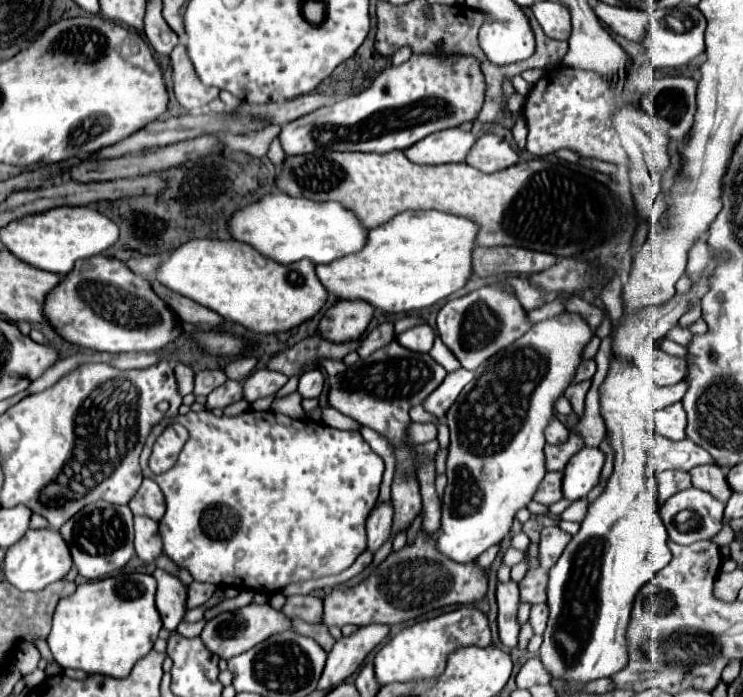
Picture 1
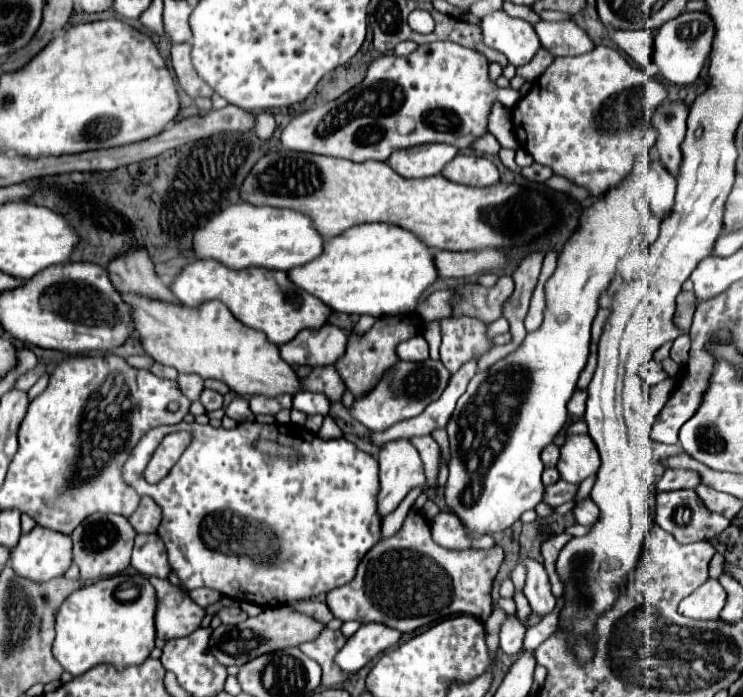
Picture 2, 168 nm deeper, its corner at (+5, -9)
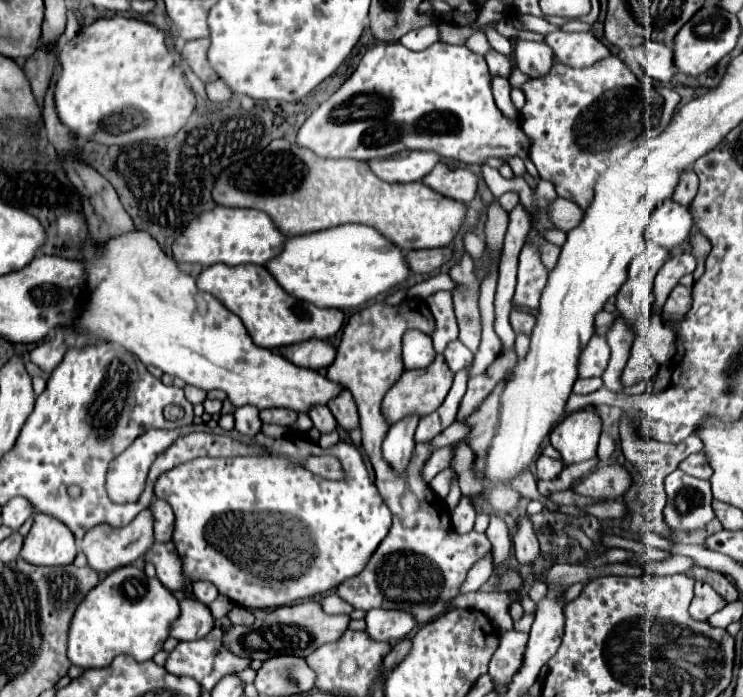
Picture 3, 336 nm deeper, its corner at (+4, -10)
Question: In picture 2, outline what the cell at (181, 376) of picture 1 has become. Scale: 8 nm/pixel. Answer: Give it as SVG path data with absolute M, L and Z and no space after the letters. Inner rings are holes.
M179 374L179 388L181 388L181 392L191 400L191 402L195 402L195 400L199 400L199 396L201 396L201 392L203 392L203 380L201 380L201 376L197 376L197 374Z

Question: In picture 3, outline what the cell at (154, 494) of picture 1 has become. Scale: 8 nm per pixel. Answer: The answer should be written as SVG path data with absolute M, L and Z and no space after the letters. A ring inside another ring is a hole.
M156 499L150 503L148 509L152 511L152 519L154 519L154 539L156 541L170 541L172 529L174 529L172 507L166 501Z

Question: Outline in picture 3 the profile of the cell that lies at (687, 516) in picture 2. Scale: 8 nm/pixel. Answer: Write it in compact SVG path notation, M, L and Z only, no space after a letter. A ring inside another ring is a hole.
M676 469L666 479L668 503L664 507L664 521L674 531L696 531L716 517L710 503L710 481L690 477Z

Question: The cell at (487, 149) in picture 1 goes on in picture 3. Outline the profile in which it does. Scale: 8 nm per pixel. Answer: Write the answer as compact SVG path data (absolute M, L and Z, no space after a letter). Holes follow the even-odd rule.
M438 163L422 181L442 195L470 203L478 193L480 177L466 167L450 167L448 163Z

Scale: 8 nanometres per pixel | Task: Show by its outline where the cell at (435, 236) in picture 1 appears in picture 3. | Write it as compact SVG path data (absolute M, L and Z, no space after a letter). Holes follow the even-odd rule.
M354 223L290 237L284 253L272 259L266 269L296 299L336 309L358 309L390 289L402 287L412 277L406 253L398 245L374 227Z

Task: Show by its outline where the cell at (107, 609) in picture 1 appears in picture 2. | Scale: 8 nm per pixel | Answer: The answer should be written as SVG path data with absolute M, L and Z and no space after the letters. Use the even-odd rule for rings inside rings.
M119 574L101 578L91 586L73 592L57 614L57 638L53 654L63 670L79 676L97 664L113 664L125 668L143 664L155 646L155 588L143 574Z

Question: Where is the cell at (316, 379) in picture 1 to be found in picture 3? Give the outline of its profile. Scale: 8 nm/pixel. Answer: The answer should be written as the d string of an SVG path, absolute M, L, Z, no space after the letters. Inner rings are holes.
M316 405L316 407L310 407L308 409L308 415L310 419L314 421L314 427L320 431L320 433L326 433L326 431L332 431L336 429L336 419L334 415L328 411L326 405Z

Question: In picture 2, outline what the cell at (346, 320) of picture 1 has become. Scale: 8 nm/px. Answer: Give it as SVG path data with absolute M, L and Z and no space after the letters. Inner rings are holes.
M325 324L319 330L303 330L291 342L279 346L281 356L295 366L329 366L345 354L347 332Z

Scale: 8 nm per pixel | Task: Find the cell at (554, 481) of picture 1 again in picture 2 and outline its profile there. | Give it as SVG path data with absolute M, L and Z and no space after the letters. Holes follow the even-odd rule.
M559 480L551 486L545 488L545 502L553 508L565 504L565 502L571 502L575 500L577 496L577 490L579 490L579 484L571 484L571 482L565 482L565 480Z

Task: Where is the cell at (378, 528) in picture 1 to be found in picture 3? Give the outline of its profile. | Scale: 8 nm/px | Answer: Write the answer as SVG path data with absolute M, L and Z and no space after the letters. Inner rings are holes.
M414 415L414 417L402 419L400 423L394 423L386 433L386 439L382 443L382 457L386 463L390 463L390 467L396 473L404 473L408 469L412 451L416 447L414 443L416 425L418 425L418 417Z

